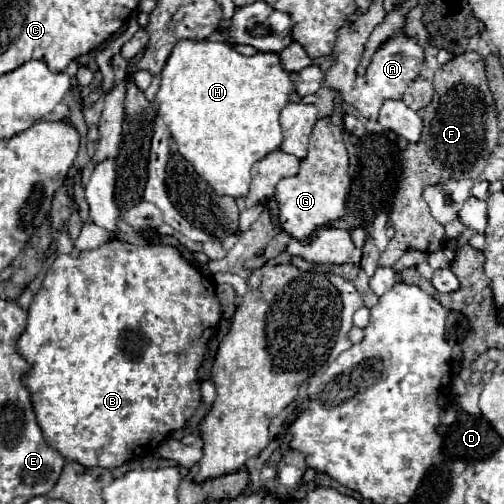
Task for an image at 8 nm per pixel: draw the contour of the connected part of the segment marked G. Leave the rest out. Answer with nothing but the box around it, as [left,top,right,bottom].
[274,118,350,240]

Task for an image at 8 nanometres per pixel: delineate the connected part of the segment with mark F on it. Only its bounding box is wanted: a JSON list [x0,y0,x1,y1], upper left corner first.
[380,52,500,266]

